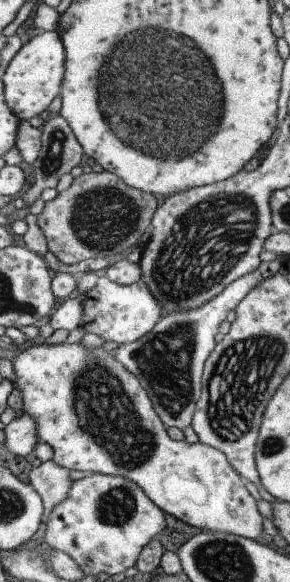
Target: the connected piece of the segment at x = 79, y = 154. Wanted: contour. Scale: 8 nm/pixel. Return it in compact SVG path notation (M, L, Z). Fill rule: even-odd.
M59 112L50 117L42 126L43 131L43 147L38 160L32 164L33 168L33 184L24 194L23 200L32 206L36 199L41 198L42 191L47 188L56 189L62 180L62 176L70 174L76 166L82 164L84 160L84 147L80 144L78 137L74 134L70 123Z

